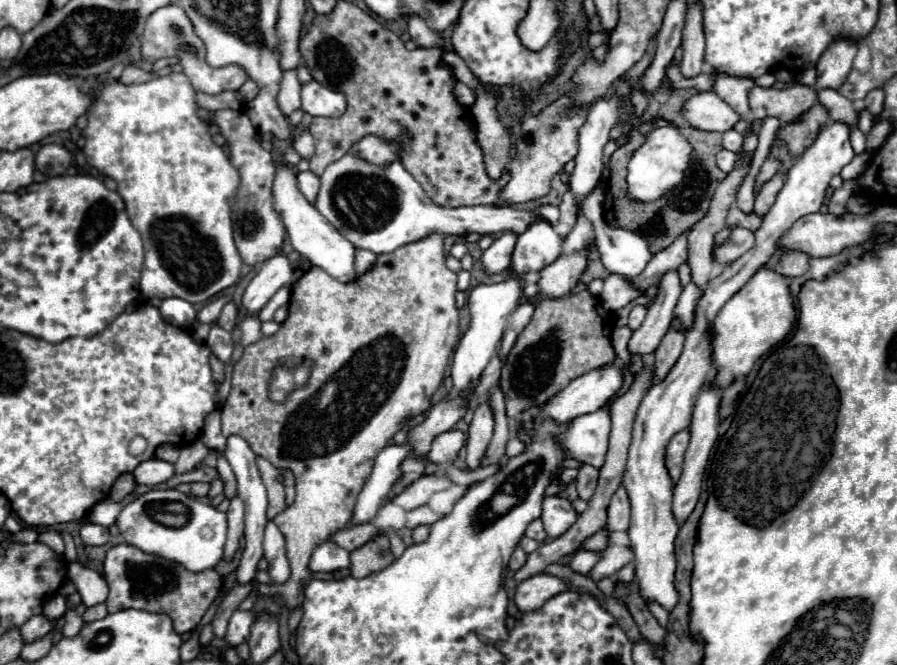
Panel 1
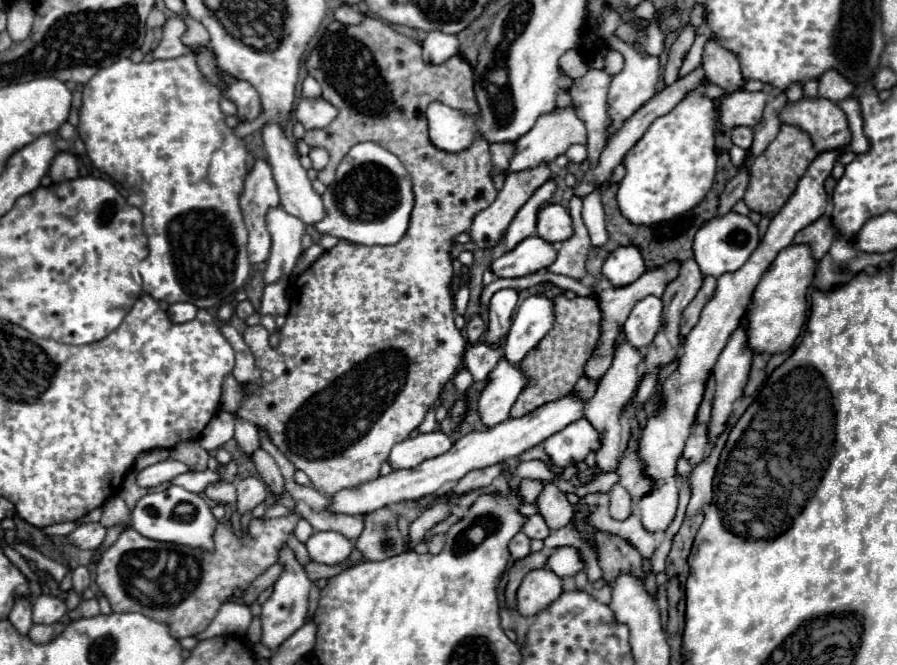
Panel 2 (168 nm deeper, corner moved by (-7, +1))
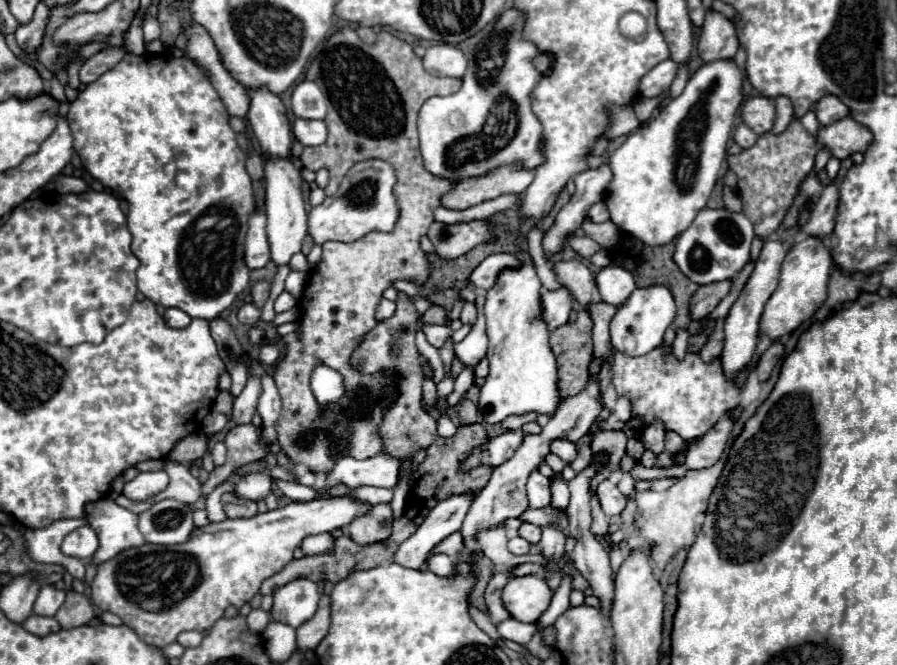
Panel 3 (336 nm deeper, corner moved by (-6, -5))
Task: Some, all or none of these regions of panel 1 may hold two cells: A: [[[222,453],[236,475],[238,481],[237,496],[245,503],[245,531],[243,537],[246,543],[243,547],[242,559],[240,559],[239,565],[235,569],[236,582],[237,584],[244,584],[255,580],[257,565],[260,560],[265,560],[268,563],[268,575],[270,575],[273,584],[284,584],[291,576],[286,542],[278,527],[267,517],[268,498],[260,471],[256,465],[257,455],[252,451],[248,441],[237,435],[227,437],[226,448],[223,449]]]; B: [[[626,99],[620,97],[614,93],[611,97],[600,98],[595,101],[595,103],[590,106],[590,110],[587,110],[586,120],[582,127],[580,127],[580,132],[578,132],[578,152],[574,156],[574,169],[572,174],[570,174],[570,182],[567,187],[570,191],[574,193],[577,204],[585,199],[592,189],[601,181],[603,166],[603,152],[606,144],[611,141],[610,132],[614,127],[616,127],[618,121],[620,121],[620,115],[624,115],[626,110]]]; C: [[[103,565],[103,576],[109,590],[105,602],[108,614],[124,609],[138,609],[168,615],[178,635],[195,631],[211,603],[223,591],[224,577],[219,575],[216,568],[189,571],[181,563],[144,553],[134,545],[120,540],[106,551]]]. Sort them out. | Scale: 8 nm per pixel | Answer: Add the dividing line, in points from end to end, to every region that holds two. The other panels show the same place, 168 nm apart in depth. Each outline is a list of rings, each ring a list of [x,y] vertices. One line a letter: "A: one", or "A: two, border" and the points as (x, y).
A: two, border (268, 519), (262, 537), (263, 559)
B: one
C: one

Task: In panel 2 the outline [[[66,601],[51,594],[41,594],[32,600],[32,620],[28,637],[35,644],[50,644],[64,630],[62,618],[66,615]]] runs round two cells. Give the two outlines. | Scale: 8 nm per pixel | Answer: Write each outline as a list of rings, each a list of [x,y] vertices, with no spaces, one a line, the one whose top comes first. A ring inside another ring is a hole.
[[[41,594],[32,600],[32,620],[34,624],[56,624],[66,615],[66,601],[51,594]]]
[[[62,621],[56,624],[34,624],[31,626],[28,637],[35,644],[50,644],[55,637],[59,637],[64,630]]]

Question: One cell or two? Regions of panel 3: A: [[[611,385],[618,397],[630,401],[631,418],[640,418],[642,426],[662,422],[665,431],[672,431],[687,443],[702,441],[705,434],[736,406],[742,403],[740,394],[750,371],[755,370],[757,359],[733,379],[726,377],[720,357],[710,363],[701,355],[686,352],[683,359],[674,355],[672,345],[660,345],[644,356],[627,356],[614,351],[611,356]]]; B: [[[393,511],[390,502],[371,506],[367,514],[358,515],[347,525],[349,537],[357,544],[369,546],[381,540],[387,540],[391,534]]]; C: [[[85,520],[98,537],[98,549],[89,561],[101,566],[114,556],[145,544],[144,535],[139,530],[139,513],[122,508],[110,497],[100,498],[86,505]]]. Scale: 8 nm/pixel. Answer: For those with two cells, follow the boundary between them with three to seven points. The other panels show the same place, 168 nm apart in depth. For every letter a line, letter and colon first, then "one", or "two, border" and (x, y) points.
A: one
B: one
C: one

